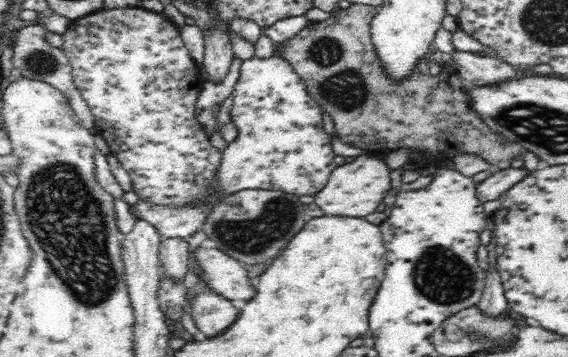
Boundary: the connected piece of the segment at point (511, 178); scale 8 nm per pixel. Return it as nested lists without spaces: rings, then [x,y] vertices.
[[[526,168],[502,169],[476,185],[476,196],[482,203],[502,199],[516,183],[520,183],[530,173]]]

